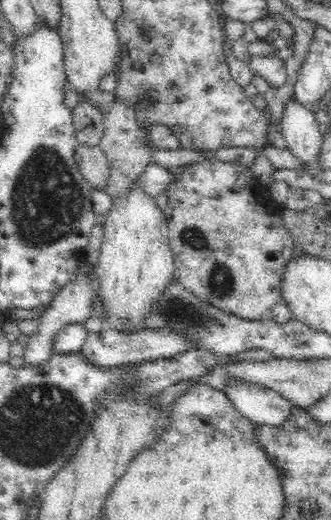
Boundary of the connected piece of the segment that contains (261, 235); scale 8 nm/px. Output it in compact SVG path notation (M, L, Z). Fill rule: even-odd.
M205 159L188 165L179 180L172 181L166 188L166 194L169 201L163 211L168 220L174 280L197 298L229 315L249 321L270 316L271 308L281 301L281 274L294 256L295 246L267 188L258 182L249 167Z

